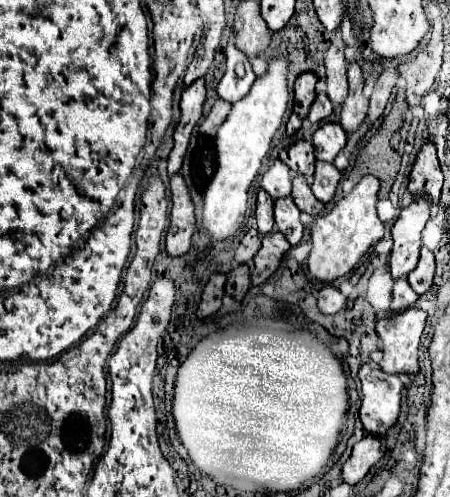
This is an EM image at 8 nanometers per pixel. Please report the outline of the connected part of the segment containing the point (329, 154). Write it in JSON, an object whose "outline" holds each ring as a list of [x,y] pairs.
{"outline":[[[325,123],[313,133],[315,157],[321,161],[333,161],[337,153],[347,145],[347,133],[339,123]]]}

